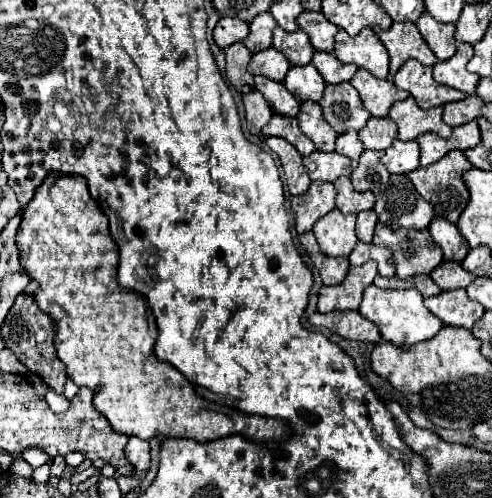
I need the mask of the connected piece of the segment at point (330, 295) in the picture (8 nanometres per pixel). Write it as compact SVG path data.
M373 260L365 262L363 266L351 266L345 280L333 288L323 286L319 290L317 310L319 312L333 312L333 310L357 310L363 298L365 286L373 282L377 276L377 264Z

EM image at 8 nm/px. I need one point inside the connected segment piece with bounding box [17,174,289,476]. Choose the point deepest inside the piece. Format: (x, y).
(105, 336)

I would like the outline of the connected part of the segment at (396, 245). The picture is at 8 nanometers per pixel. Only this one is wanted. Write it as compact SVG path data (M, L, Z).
M379 222L375 228L373 244L393 250L397 278L429 274L443 262L443 254L433 242L429 230L391 230Z

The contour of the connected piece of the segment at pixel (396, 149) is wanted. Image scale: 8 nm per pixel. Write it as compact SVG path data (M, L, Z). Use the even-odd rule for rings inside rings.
M397 140L393 146L385 150L381 162L391 174L407 174L411 170L417 170L419 168L419 144L415 140L411 142Z

